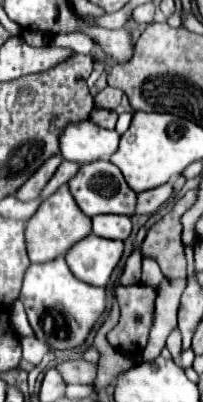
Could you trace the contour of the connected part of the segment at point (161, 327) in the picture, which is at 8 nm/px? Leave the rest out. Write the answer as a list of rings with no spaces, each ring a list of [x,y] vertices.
[[[164,280],[158,288],[154,324],[150,328],[148,344],[142,352],[144,362],[152,362],[160,356],[160,350],[166,344],[168,334],[176,328],[176,316],[180,308],[180,296],[186,288],[186,280]]]

